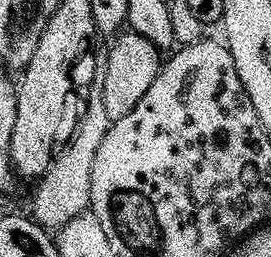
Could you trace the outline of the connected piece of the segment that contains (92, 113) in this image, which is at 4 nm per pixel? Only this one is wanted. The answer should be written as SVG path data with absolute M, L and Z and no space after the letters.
M102 102L86 109L85 115L79 121L79 128L66 148L56 156L50 172L38 181L39 189L35 192L35 201L31 204L30 215L35 223L48 230L60 230L77 219L91 206L91 179L93 178L93 162L97 162L97 150L107 137L112 121L105 114Z

